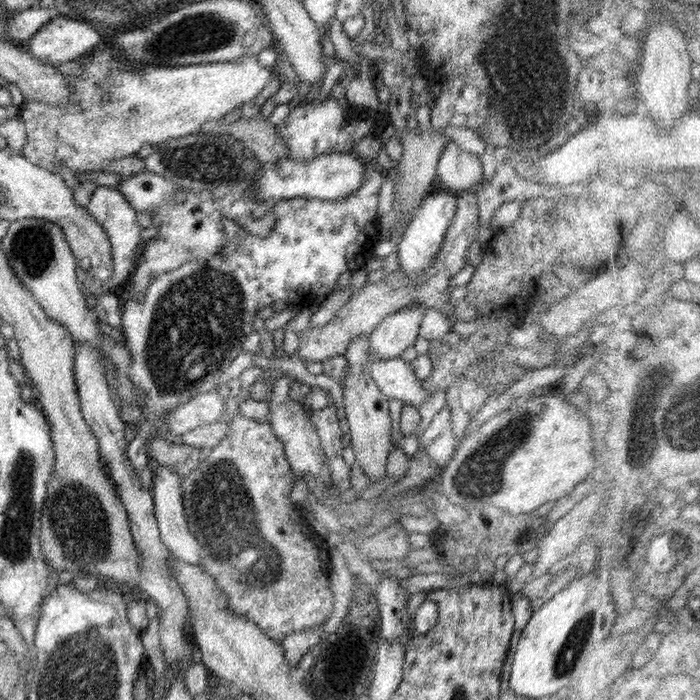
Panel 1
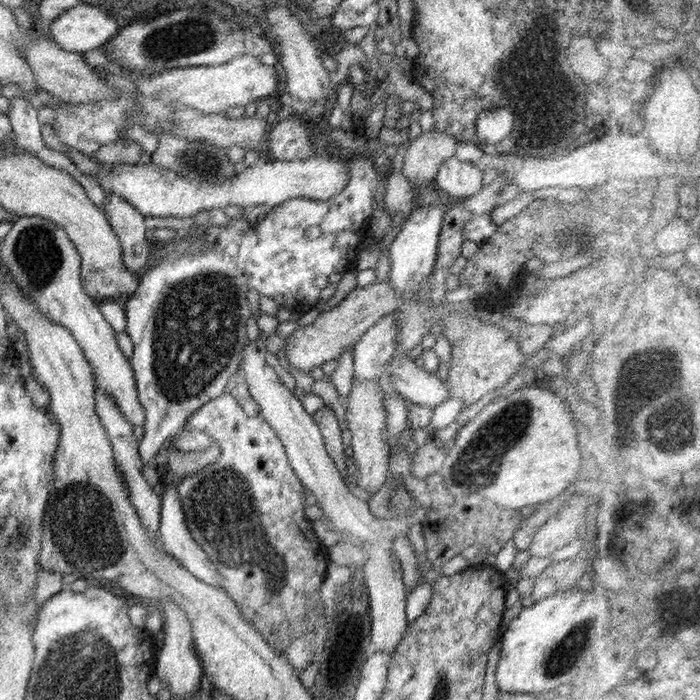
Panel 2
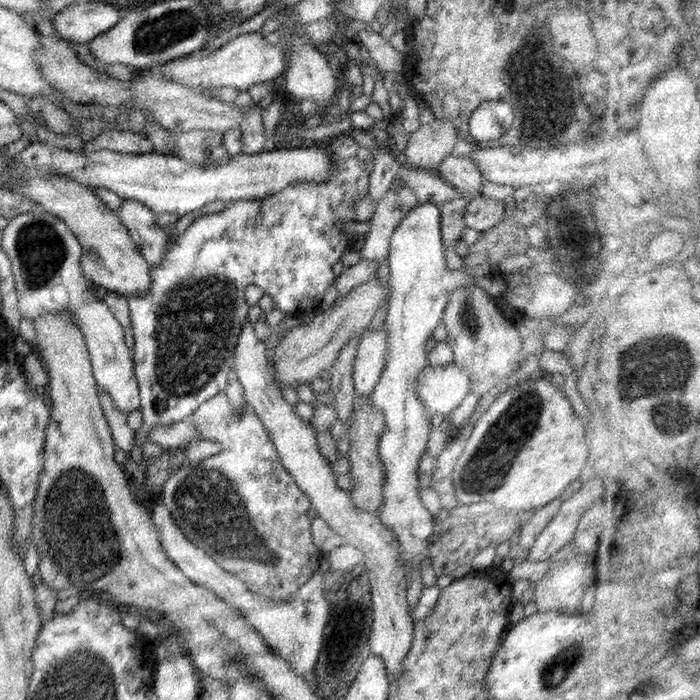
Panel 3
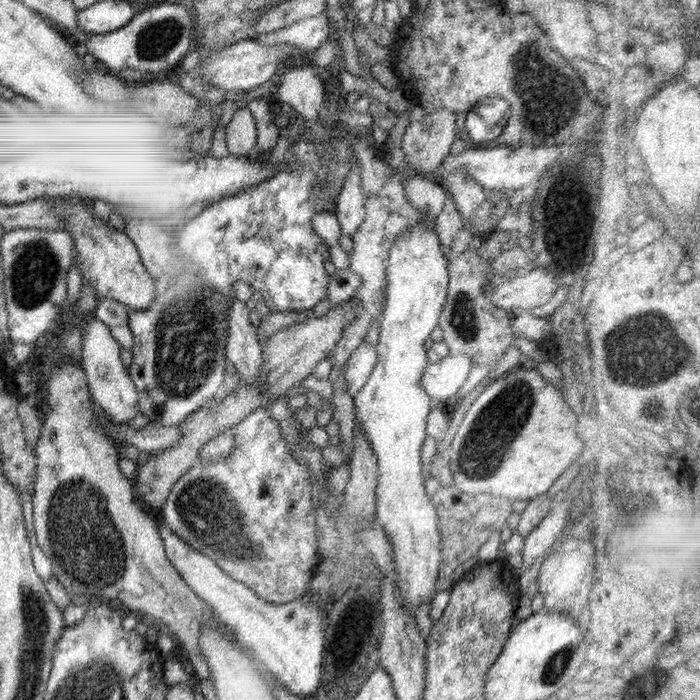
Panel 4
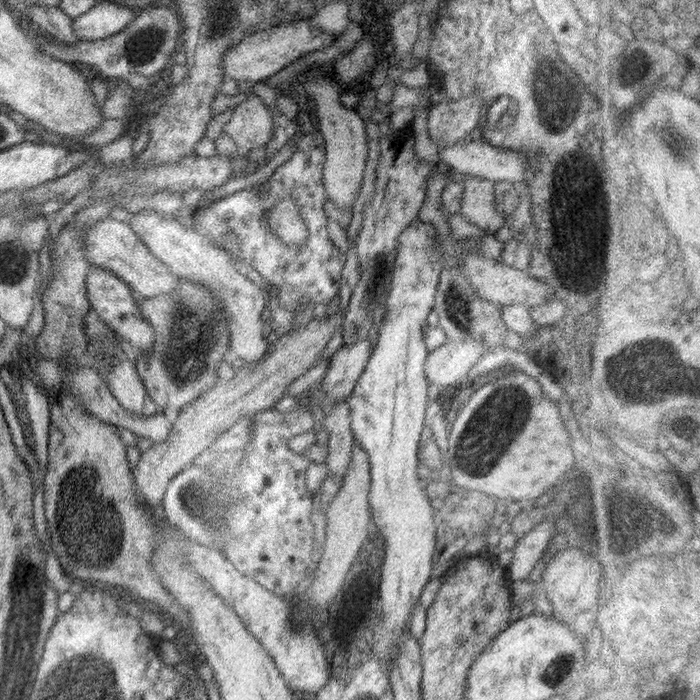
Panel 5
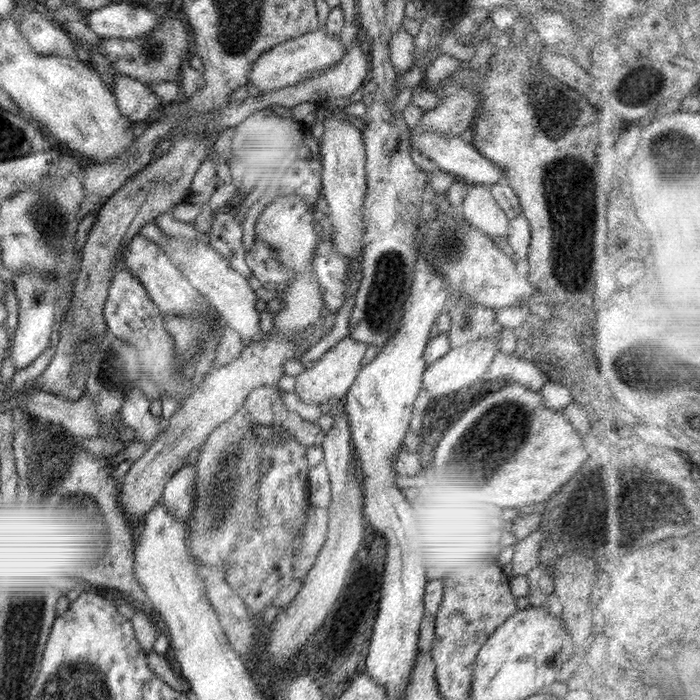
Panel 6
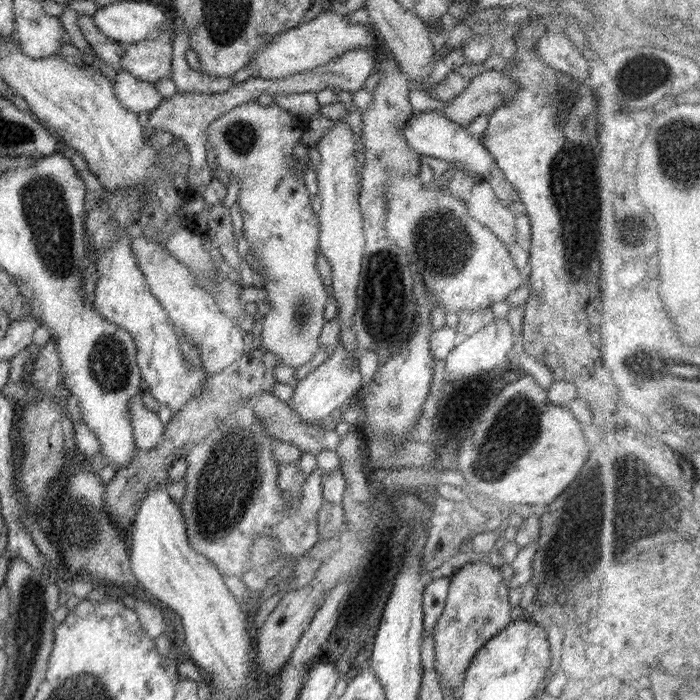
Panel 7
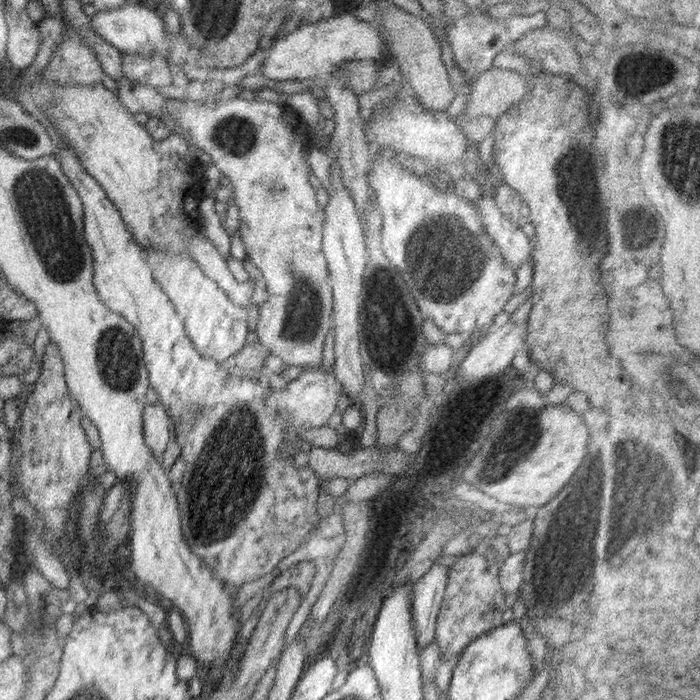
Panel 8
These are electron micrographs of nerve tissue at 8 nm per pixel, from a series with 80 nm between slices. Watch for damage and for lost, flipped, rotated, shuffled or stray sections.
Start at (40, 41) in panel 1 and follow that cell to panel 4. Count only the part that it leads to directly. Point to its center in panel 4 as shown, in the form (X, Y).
(108, 14)

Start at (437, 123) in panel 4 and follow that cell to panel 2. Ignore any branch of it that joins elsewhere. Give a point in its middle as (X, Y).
(424, 156)

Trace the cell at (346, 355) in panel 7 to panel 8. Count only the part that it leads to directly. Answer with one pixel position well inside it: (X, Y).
(243, 507)

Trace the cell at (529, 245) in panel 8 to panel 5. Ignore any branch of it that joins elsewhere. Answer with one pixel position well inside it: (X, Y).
(478, 199)

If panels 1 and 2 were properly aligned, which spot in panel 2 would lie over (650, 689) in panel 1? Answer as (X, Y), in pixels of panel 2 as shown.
(655, 692)

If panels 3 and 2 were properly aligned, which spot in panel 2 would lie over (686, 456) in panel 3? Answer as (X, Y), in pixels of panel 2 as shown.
(683, 469)

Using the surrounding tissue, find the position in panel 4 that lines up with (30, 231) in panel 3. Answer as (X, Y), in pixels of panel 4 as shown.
(27, 247)

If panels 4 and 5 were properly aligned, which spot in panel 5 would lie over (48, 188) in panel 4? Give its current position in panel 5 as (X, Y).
(26, 179)

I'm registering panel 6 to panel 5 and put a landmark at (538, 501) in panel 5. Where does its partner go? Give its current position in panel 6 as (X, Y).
(542, 504)

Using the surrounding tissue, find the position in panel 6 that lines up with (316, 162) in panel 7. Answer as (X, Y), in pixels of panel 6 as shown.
(323, 166)

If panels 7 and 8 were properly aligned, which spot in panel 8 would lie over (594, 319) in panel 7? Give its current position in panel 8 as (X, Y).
(601, 315)

